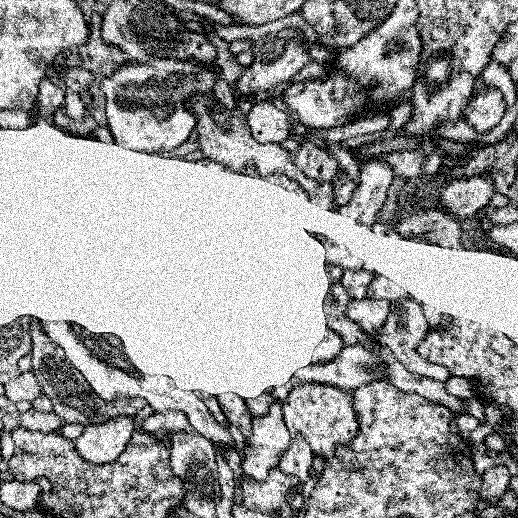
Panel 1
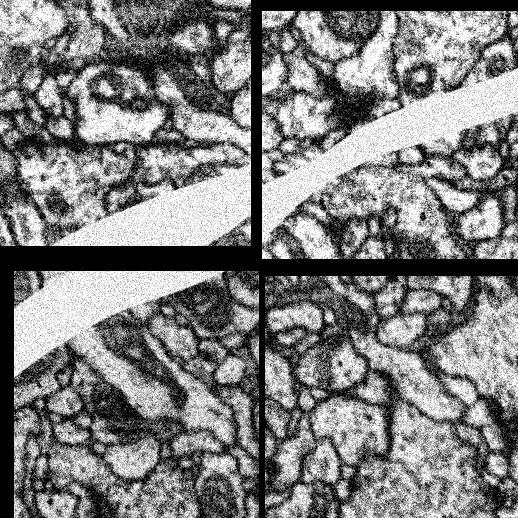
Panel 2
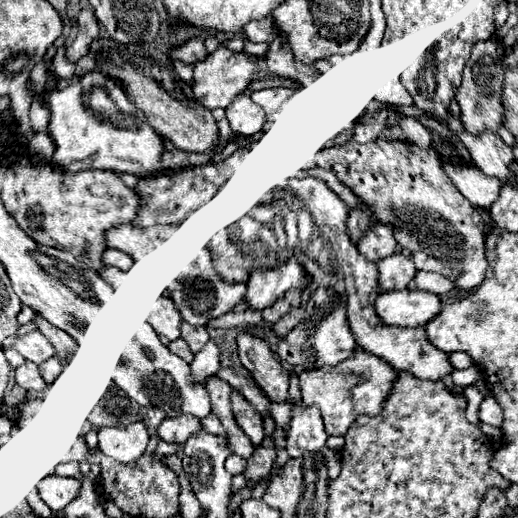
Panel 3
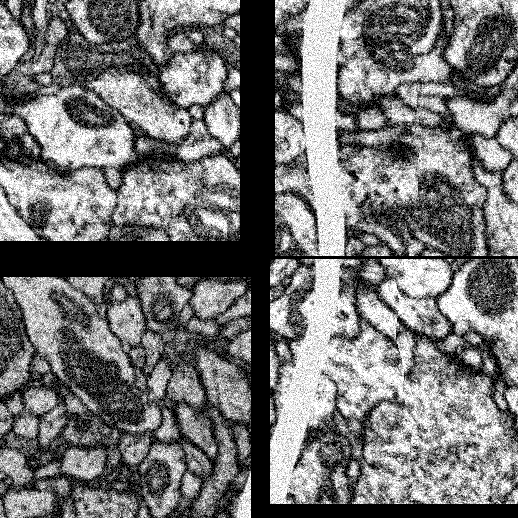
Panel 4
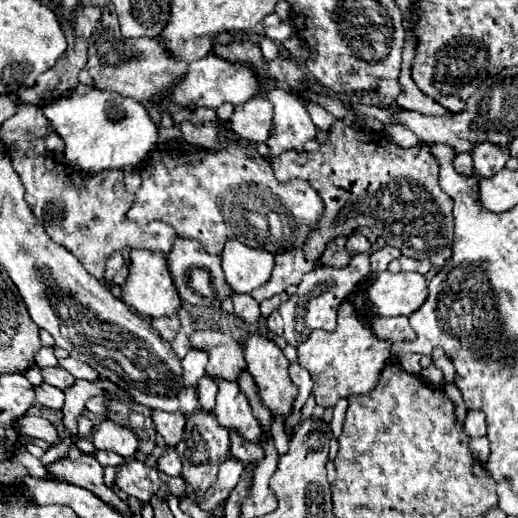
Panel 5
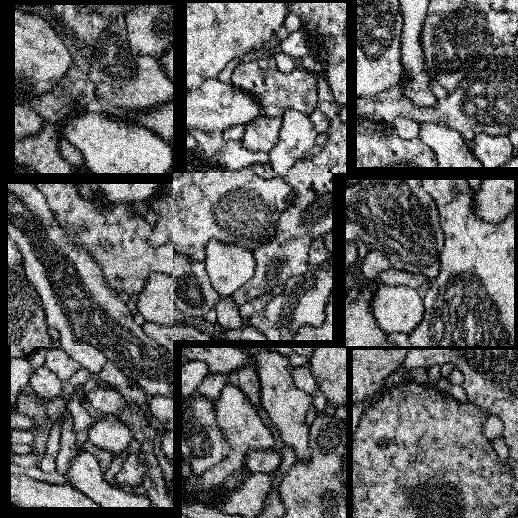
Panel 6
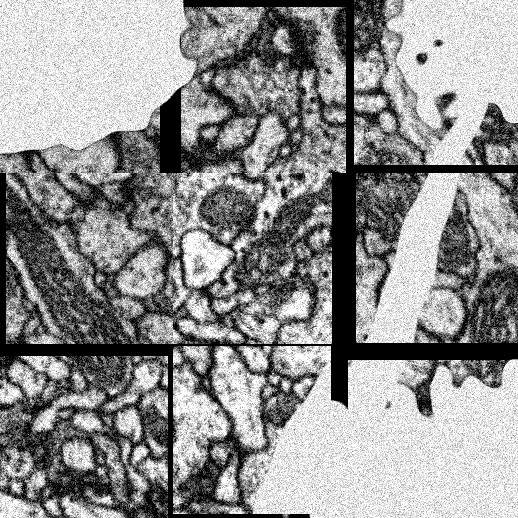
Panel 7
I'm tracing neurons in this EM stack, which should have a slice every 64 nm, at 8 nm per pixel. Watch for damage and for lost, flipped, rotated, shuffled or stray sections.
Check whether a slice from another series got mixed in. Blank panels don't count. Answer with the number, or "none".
none

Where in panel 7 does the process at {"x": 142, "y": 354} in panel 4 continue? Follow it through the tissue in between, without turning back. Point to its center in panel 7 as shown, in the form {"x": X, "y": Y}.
{"x": 132, "y": 309}

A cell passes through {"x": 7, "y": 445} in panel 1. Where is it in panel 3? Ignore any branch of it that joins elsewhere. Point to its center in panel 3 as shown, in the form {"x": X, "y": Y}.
{"x": 0, "y": 426}

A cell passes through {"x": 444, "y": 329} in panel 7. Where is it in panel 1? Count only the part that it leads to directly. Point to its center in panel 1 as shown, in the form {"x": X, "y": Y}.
{"x": 370, "y": 316}

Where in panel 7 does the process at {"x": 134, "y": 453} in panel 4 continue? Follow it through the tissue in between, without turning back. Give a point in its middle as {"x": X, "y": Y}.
{"x": 130, "y": 423}

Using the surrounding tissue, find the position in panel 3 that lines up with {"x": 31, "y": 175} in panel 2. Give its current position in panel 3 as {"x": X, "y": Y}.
{"x": 8, "y": 199}

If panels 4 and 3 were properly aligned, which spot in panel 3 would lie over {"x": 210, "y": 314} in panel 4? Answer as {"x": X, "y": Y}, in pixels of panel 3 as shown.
{"x": 256, "y": 313}

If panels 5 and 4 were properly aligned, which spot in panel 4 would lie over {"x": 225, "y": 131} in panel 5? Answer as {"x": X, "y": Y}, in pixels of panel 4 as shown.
{"x": 197, "y": 136}

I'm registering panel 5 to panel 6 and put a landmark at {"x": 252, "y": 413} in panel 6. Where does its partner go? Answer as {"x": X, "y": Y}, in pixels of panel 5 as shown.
{"x": 246, "y": 409}

